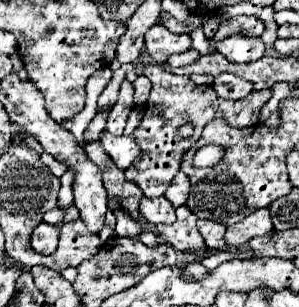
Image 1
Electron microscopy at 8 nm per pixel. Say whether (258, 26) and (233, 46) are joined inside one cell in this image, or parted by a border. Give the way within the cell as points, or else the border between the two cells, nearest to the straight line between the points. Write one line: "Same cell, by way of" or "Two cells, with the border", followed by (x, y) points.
Two cells, with the border (217, 52), (217, 44), (220, 41), (223, 41), (225, 38), (228, 38), (229, 36), (235, 34), (241, 34), (241, 36), (246, 37), (261, 38)

